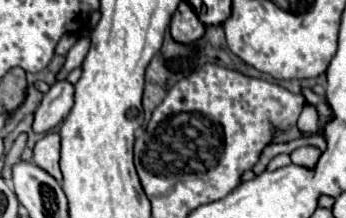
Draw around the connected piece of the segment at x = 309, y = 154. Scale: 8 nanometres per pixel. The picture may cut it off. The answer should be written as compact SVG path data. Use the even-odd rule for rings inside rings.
M305 146L305 148L293 150L293 152L291 152L291 160L293 160L295 164L301 164L301 166L313 166L313 164L317 162L319 154L321 154L321 152L319 152L317 148Z

